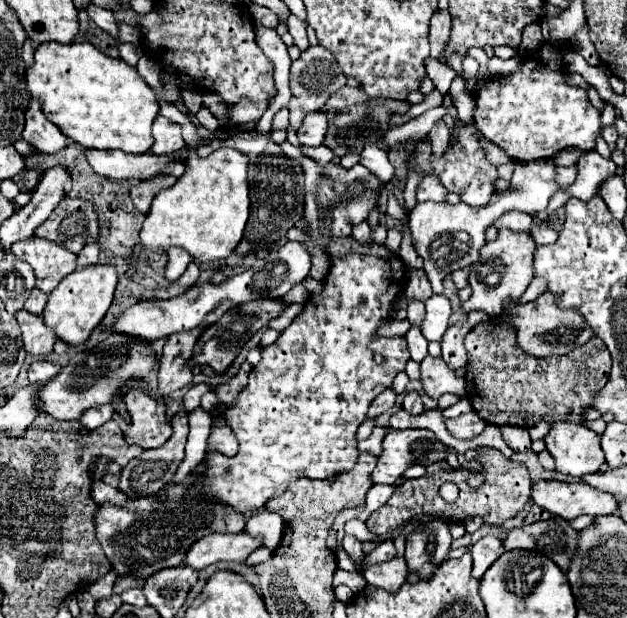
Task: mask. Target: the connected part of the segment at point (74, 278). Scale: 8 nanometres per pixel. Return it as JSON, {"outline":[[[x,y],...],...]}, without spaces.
{"outline":[[[112,265],[78,267],[74,275],[66,275],[66,279],[62,279],[62,283],[58,283],[58,287],[48,295],[48,305],[46,311],[42,313],[46,327],[50,327],[68,345],[84,343],[90,337],[92,329],[106,315],[112,303],[116,283],[118,283],[118,273]]]}

